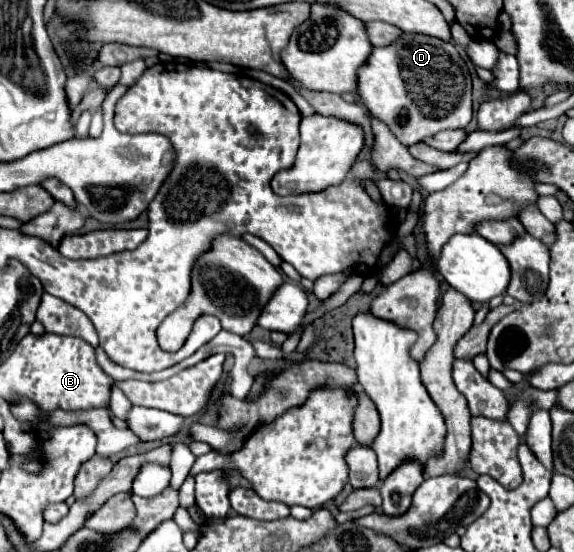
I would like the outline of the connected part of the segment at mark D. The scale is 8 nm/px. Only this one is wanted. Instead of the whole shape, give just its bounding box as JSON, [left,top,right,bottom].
[358,33,472,145]

